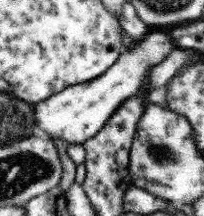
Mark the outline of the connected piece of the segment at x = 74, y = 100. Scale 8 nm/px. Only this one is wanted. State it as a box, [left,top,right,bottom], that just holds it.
[33,30,176,144]

